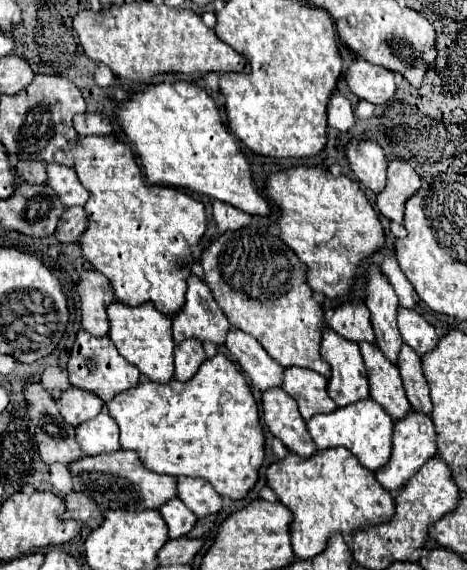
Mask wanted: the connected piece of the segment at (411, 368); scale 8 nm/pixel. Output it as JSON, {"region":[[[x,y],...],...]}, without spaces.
{"region":[[[405,345],[401,349],[401,363],[397,365],[405,391],[407,391],[407,399],[413,405],[413,411],[431,415],[431,399],[429,399],[429,385],[425,381],[425,375],[421,371],[421,357],[417,353],[411,351],[409,345]]]}

